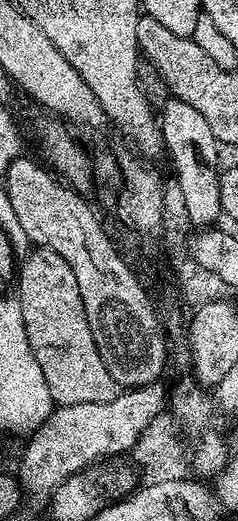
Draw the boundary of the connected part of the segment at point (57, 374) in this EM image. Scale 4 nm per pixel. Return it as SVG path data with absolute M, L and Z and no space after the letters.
M32 247L18 265L17 288L18 284L17 299L21 306L21 318L25 322L25 334L29 334L33 358L37 358L37 366L41 366L41 374L45 374L45 386L49 386L52 401L59 406L81 402L113 402L121 389L109 370L105 370L105 362L101 362L97 342L93 342L93 330L89 330L89 318L85 318L81 290L77 290L77 278L73 278L69 262L65 262L65 258L61 258L61 254L51 248Z

